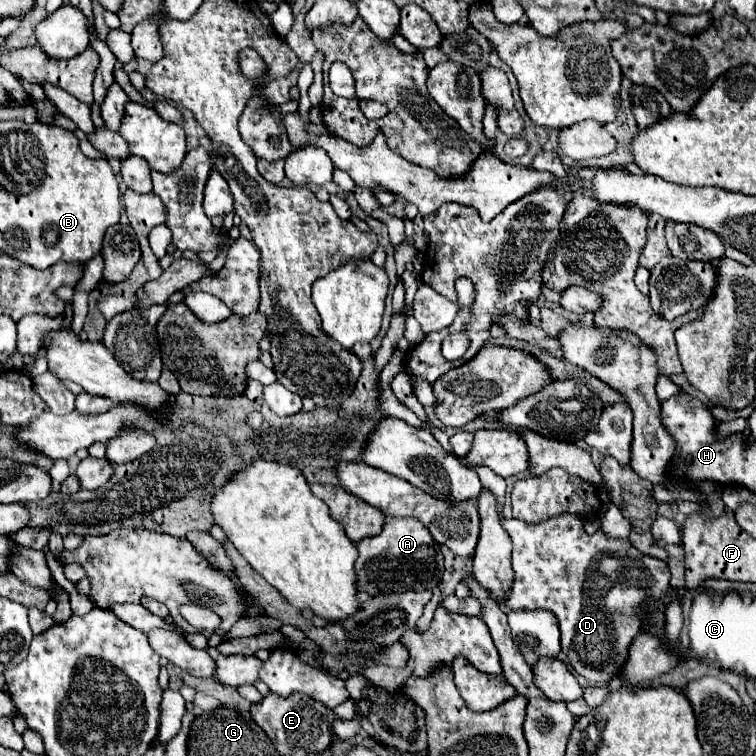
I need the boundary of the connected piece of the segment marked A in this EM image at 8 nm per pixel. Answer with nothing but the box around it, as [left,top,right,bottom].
[356,519,444,595]

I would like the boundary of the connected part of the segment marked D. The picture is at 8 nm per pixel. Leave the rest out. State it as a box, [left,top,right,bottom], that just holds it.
[502,515,670,683]

